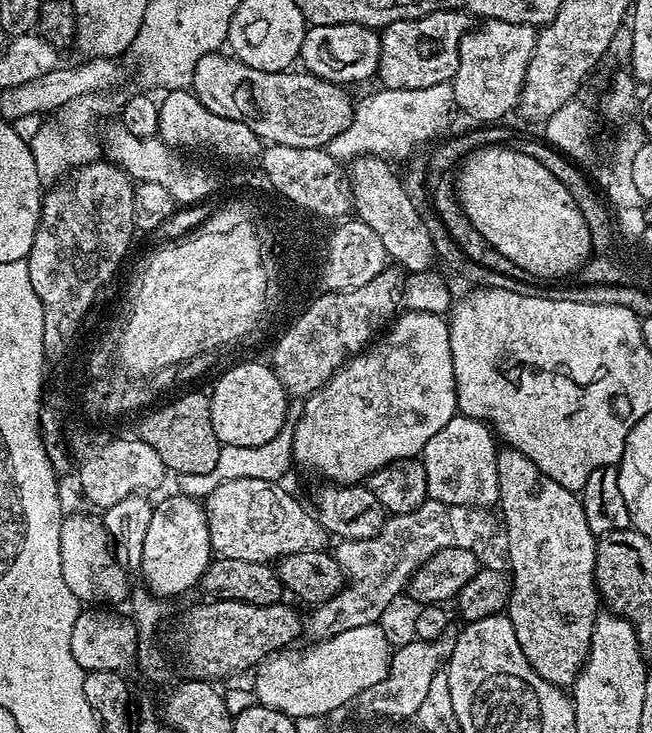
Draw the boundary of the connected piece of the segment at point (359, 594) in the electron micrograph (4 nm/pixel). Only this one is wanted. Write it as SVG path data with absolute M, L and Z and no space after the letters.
M428 499L410 512L389 515L380 533L368 539L340 540L334 555L342 568L348 585L329 601L317 605L305 627L313 641L328 639L341 629L379 623L396 596L407 589L408 581L429 559L428 557Z

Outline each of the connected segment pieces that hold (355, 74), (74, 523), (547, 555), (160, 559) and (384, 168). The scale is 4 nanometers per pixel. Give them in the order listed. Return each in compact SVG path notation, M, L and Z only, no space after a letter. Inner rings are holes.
M314 24L305 31L299 63L303 71L341 86L373 79L380 57L380 32L366 24Z
M72 514L65 515L61 519L59 530L59 550L62 554L62 576L66 581L66 586L70 587L74 596L79 598L82 604L93 604L102 606L109 604L112 606L120 606L129 599L132 592L132 586L128 582L128 572L116 560L116 555L112 546L101 517L94 517L90 514Z
M504 446L497 451L496 461L498 462L498 494L500 495L498 509L500 508L501 514L504 515L504 532L508 535L509 566L507 565L507 567L510 569L510 591L506 614L514 626L514 634L518 634L518 646L522 646L522 654L526 654L526 662L529 666L546 682L556 685L557 688L568 690L573 687L576 676L587 658L592 627L595 626L598 615L598 608L596 608L596 604L598 605L596 590L596 542L598 538L590 530L590 526L586 522L581 497L575 492L566 490L564 486L558 486L558 482L554 482L554 478L542 474L542 470L538 470L538 466L534 466L534 462L530 462L530 458L526 458L526 454Z
M175 495L155 501L150 526L146 529L146 542L142 542L139 571L144 572L144 580L149 584L147 587L160 598L174 596L187 588L195 589L214 559L203 503L194 496Z
M362 155L351 161L347 173L352 186L352 207L358 219L378 234L382 246L386 246L389 261L409 273L426 271L433 267L435 248L422 218L403 190L401 177L398 172L396 176L391 166L387 159L375 155Z

